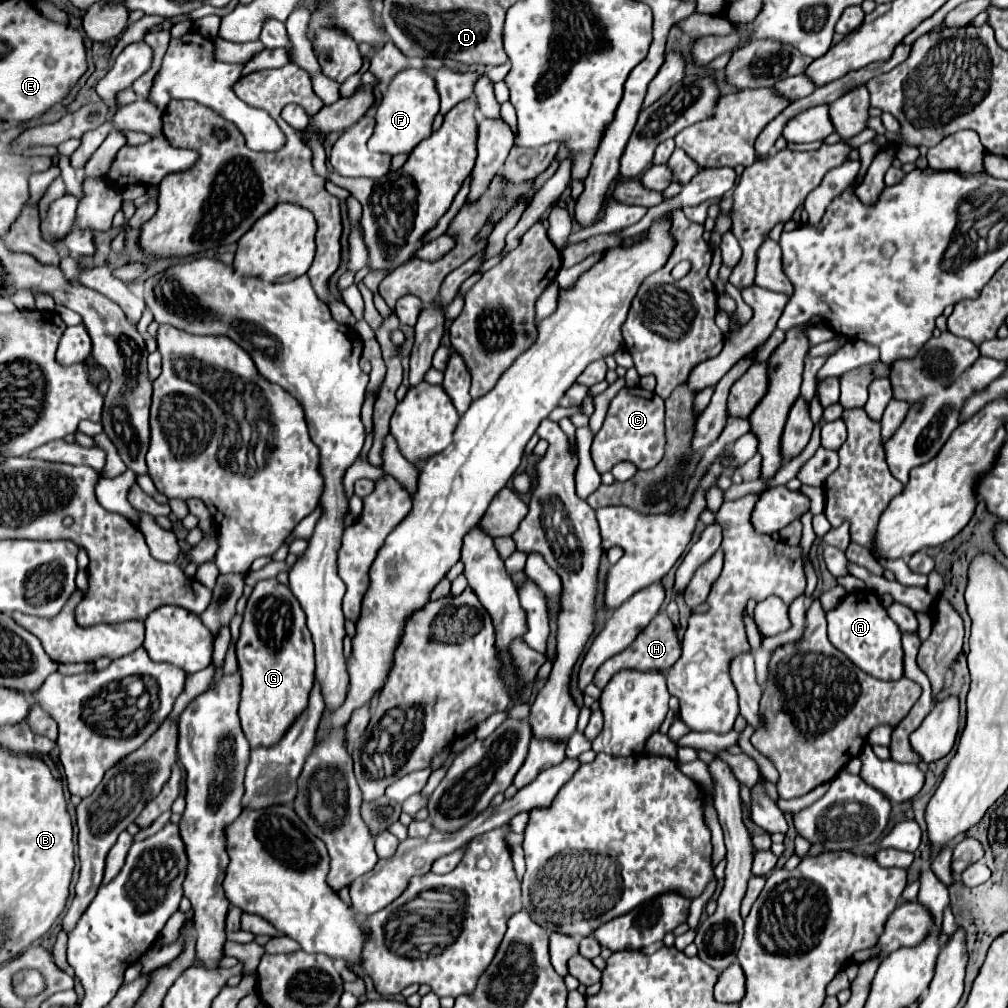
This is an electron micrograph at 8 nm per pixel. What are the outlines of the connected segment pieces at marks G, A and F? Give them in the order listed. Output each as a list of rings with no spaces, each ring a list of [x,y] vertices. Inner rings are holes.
[[[276,578],[254,586],[236,642],[236,658],[242,676],[240,720],[250,748],[274,746],[306,708],[314,682],[314,644],[306,626],[306,616],[290,588]]]
[[[860,590],[846,594],[838,606],[828,610],[826,620],[830,642],[866,674],[878,680],[900,680],[904,676],[902,632],[874,592]]]
[[[406,68],[398,78],[392,78],[380,106],[376,108],[376,128],[370,138],[370,146],[378,152],[388,152],[392,156],[402,152],[412,152],[424,138],[432,134],[434,116],[440,110],[438,90],[434,76],[418,68]]]

